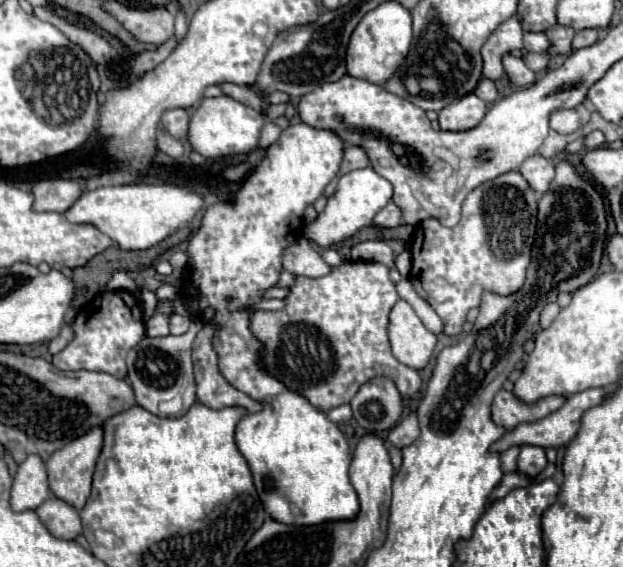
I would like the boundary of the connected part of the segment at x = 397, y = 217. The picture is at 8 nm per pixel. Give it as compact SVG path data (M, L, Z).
M390 201L390 203L374 217L374 225L380 225L380 227L398 227L402 221L404 221L402 211L400 211L400 207L398 207L394 201Z

